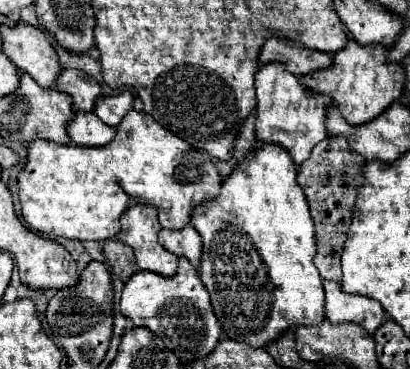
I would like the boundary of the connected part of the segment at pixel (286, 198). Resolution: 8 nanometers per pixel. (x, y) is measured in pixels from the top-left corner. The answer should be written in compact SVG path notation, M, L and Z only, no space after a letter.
M264 145L252 151L244 163L224 179L220 195L194 209L192 225L204 243L200 279L210 293L214 315L228 339L242 341L254 349L266 349L266 345L286 329L320 325L320 321L326 319L322 279L312 263L316 255L314 221L308 211L306 195L296 183L296 165L292 165L286 149L280 145Z

